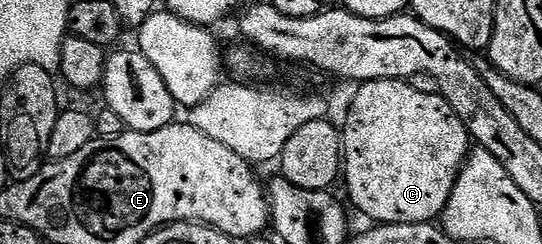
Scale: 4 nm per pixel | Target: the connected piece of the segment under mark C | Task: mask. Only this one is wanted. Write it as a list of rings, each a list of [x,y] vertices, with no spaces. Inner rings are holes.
[[[370,80],[359,85],[356,97],[348,108],[348,121],[342,124],[342,184],[348,187],[352,195],[352,204],[360,212],[365,212],[377,225],[381,224],[427,224],[435,221],[441,215],[446,202],[452,193],[452,187],[456,181],[456,175],[460,173],[460,167],[470,151],[470,137],[462,118],[454,114],[454,110],[439,94],[422,94],[414,90],[404,80]]]

